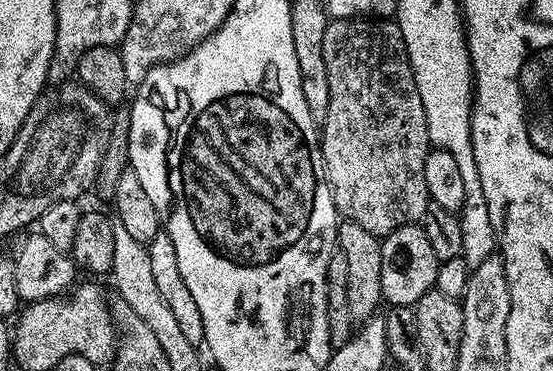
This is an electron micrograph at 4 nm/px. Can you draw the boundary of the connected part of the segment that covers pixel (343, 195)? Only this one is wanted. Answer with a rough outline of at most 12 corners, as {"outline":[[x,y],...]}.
{"outline":[[332,19],[320,148],[370,233],[430,202],[426,109],[402,29]]}

